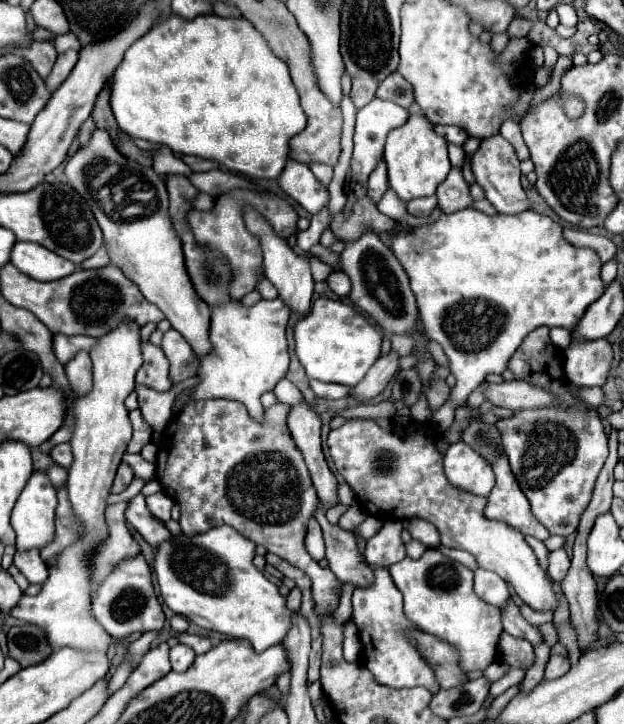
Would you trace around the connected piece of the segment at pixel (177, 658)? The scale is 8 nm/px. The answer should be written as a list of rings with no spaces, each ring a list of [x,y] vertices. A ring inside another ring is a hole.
[[[177,643],[175,647],[171,647],[169,659],[171,659],[171,667],[173,667],[173,671],[181,673],[181,671],[187,671],[189,665],[193,663],[193,659],[195,659],[195,651],[193,651],[191,647],[187,647],[187,645]]]

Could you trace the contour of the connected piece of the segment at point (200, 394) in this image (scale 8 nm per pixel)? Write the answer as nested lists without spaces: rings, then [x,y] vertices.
[[[261,299],[253,307],[243,307],[237,301],[215,307],[211,311],[211,343],[215,345],[215,353],[211,357],[201,357],[199,377],[201,383],[191,391],[183,391],[175,401],[175,411],[183,409],[189,399],[235,399],[241,401],[249,415],[255,421],[263,421],[263,405],[259,401],[261,393],[271,391],[279,379],[285,377],[289,367],[287,353],[287,321],[291,317],[291,309],[283,303],[283,299]]]

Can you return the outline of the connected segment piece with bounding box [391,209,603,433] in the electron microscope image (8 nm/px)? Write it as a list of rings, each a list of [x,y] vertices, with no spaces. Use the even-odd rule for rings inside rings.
[[[461,209],[461,211],[449,213],[449,215],[441,213],[441,217],[439,217],[437,221],[433,221],[433,223],[410,228],[406,230],[405,233],[395,233],[395,235],[391,237],[391,251],[393,251],[393,255],[399,259],[399,263],[403,265],[403,269],[405,269],[405,273],[407,273],[407,277],[409,277],[409,285],[411,285],[411,291],[415,293],[415,299],[417,299],[417,305],[419,305],[421,323],[423,323],[423,329],[425,329],[425,333],[427,333],[427,337],[433,339],[433,341],[437,341],[437,343],[443,347],[443,351],[445,351],[445,355],[447,355],[447,359],[449,359],[449,363],[451,363],[451,373],[453,373],[455,379],[457,379],[457,385],[455,385],[453,391],[451,391],[451,401],[447,401],[447,405],[443,405],[443,409],[439,409],[439,411],[433,413],[433,421],[431,421],[431,423],[433,423],[433,427],[435,427],[437,433],[445,433],[445,431],[453,425],[455,409],[469,397],[469,393],[471,393],[479,383],[485,381],[485,377],[487,377],[489,373],[501,375],[501,373],[507,369],[507,363],[509,363],[509,359],[513,357],[515,349],[523,343],[523,339],[525,339],[535,327],[547,325],[547,327],[565,327],[565,329],[573,329],[575,323],[579,321],[579,317],[585,313],[585,309],[587,309],[593,301],[597,301],[597,299],[601,297],[601,293],[603,293],[603,281],[601,281],[601,277],[599,277],[599,273],[601,273],[601,261],[599,261],[597,253],[591,251],[591,249],[577,249],[577,247],[569,245],[569,243],[563,239],[563,229],[561,229],[561,225],[555,223],[551,217],[539,215],[539,213],[535,213],[535,211],[527,211],[527,213],[519,213],[519,215],[501,215],[501,213],[497,213],[497,215],[493,215],[493,217],[489,217],[489,215],[485,215],[485,213],[477,211],[477,209]]]

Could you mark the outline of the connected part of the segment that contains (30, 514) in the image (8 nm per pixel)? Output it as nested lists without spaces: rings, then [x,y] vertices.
[[[33,473],[21,497],[17,499],[13,515],[11,515],[11,525],[17,533],[19,551],[29,551],[29,549],[41,551],[55,539],[55,507],[57,507],[57,495],[49,477],[45,473]]]

